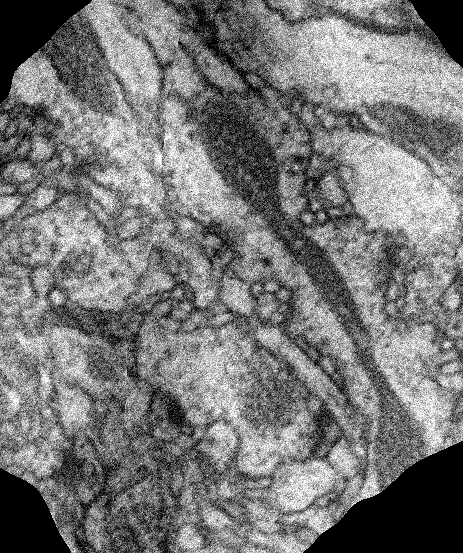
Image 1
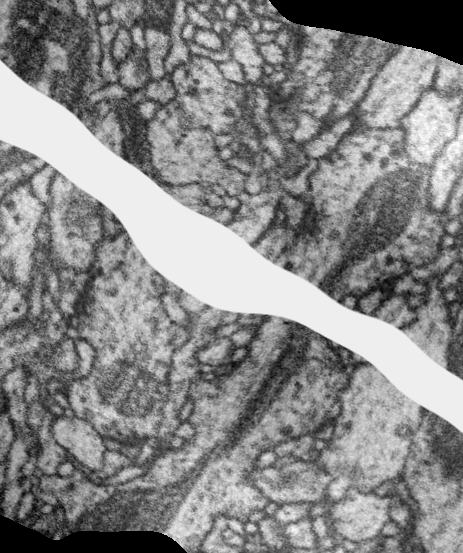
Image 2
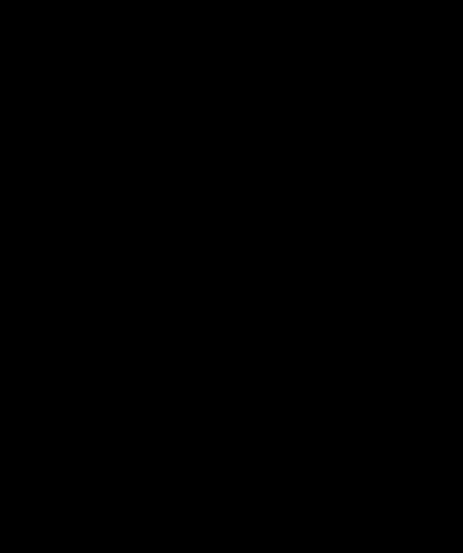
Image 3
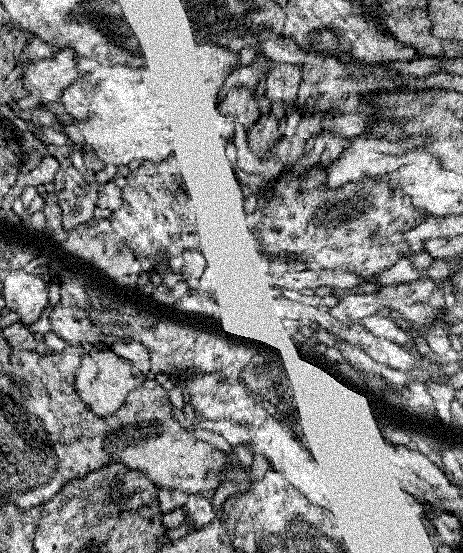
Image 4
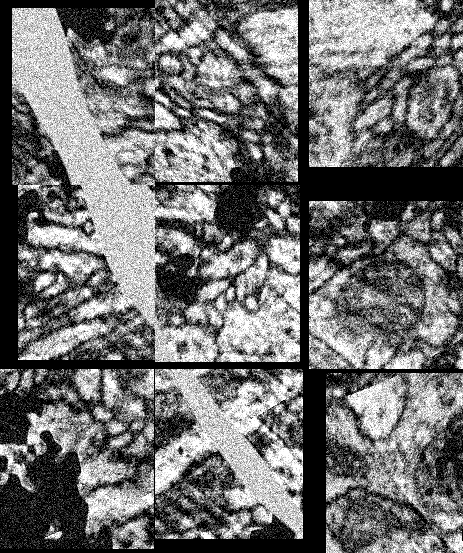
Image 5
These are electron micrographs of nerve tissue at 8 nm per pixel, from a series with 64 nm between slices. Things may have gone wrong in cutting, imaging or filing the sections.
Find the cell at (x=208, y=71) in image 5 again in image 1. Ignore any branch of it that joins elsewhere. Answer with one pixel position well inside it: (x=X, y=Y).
(x=330, y=192)

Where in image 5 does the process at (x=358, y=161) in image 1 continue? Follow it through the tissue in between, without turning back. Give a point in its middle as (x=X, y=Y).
(x=355, y=22)

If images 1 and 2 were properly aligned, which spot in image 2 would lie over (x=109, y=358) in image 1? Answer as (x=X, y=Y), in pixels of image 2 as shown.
(x=83, y=216)

